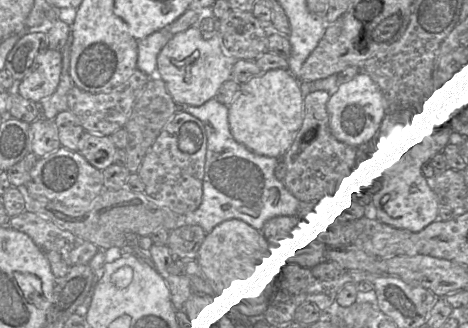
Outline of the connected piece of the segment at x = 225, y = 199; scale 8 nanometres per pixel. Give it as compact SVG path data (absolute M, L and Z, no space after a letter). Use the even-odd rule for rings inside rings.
M213 98L200 106L179 106L179 110L198 118L204 124L207 134L202 203L195 211L184 214L184 224L199 225L208 234L224 221L241 220L261 231L264 225L273 218L296 217L303 212L306 206L285 187L283 181L275 176L275 169L282 159L258 155L233 138L229 126L228 106L219 102L217 98Z

